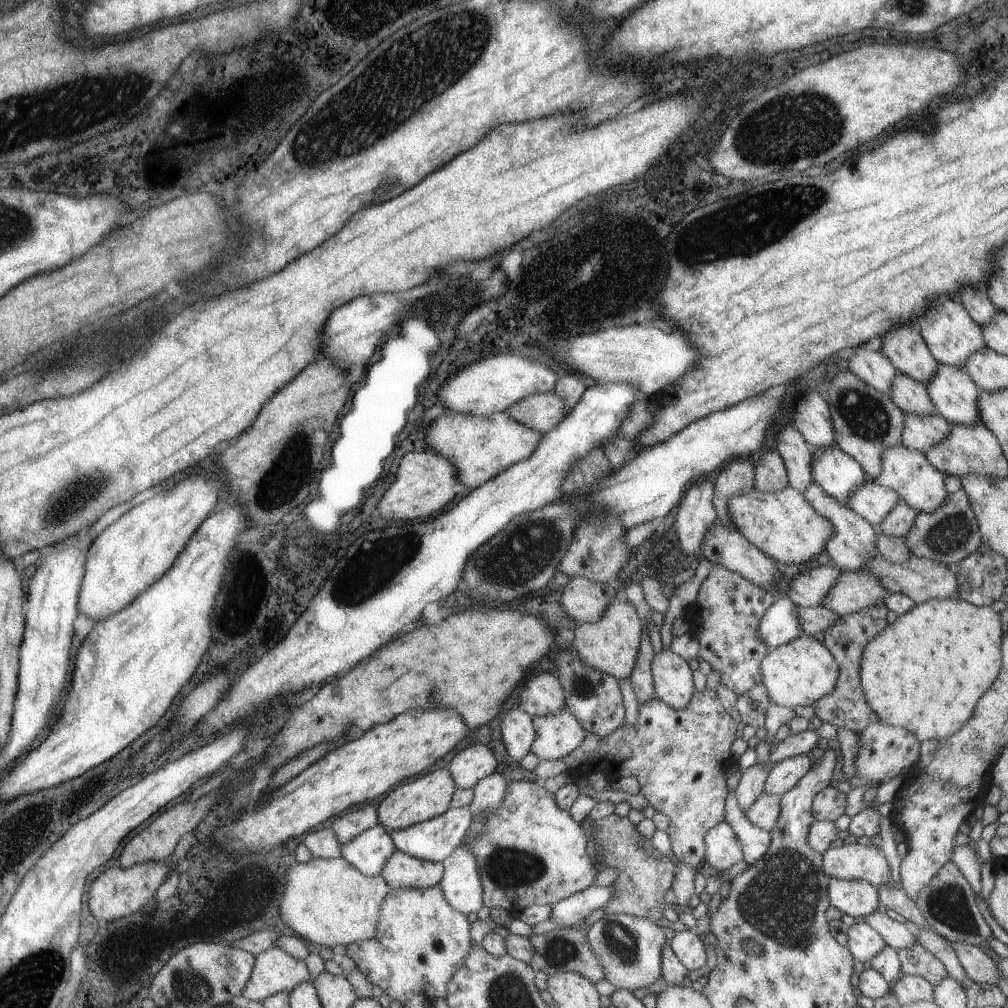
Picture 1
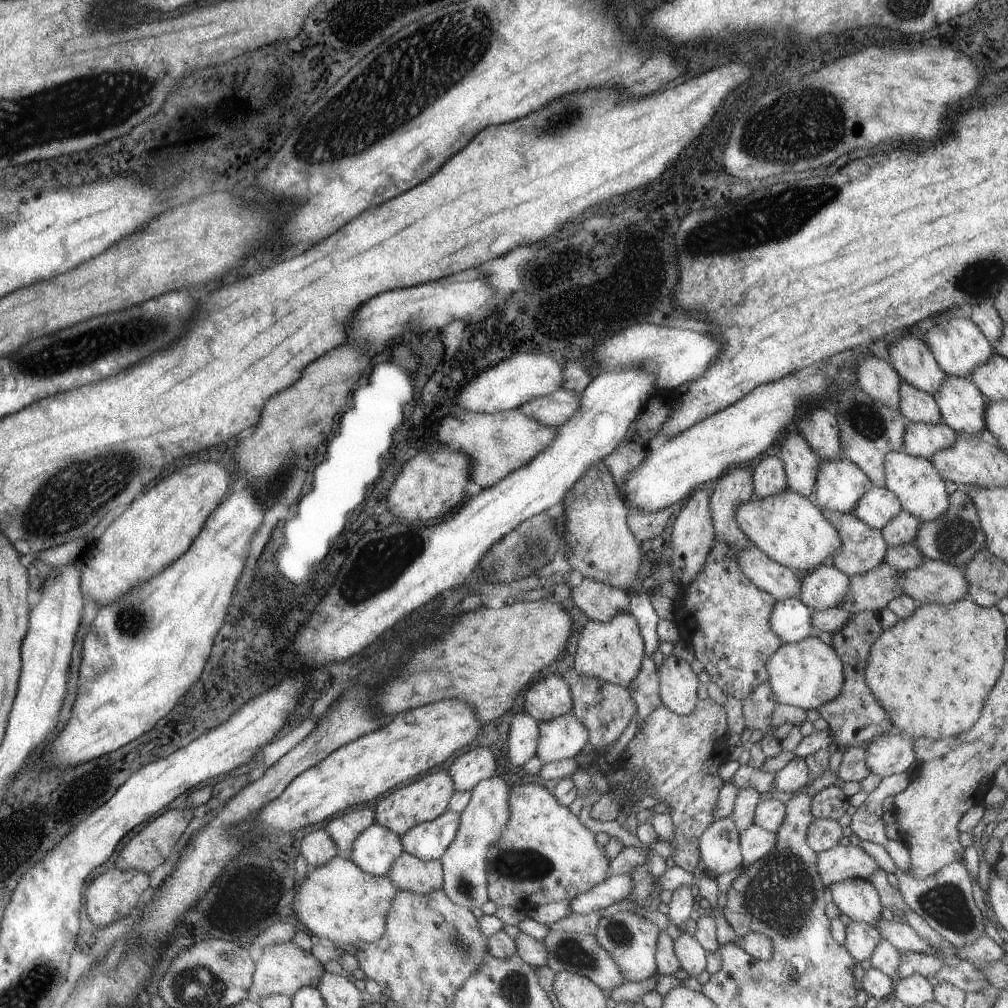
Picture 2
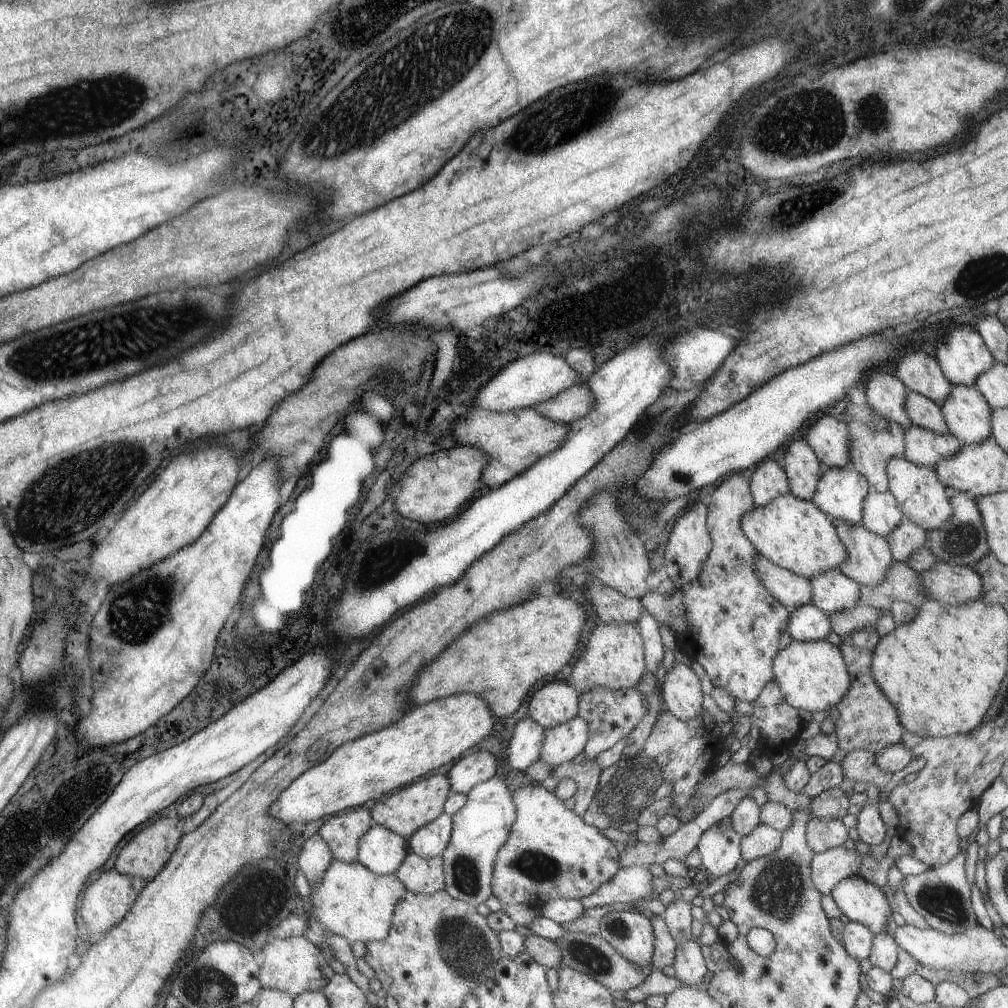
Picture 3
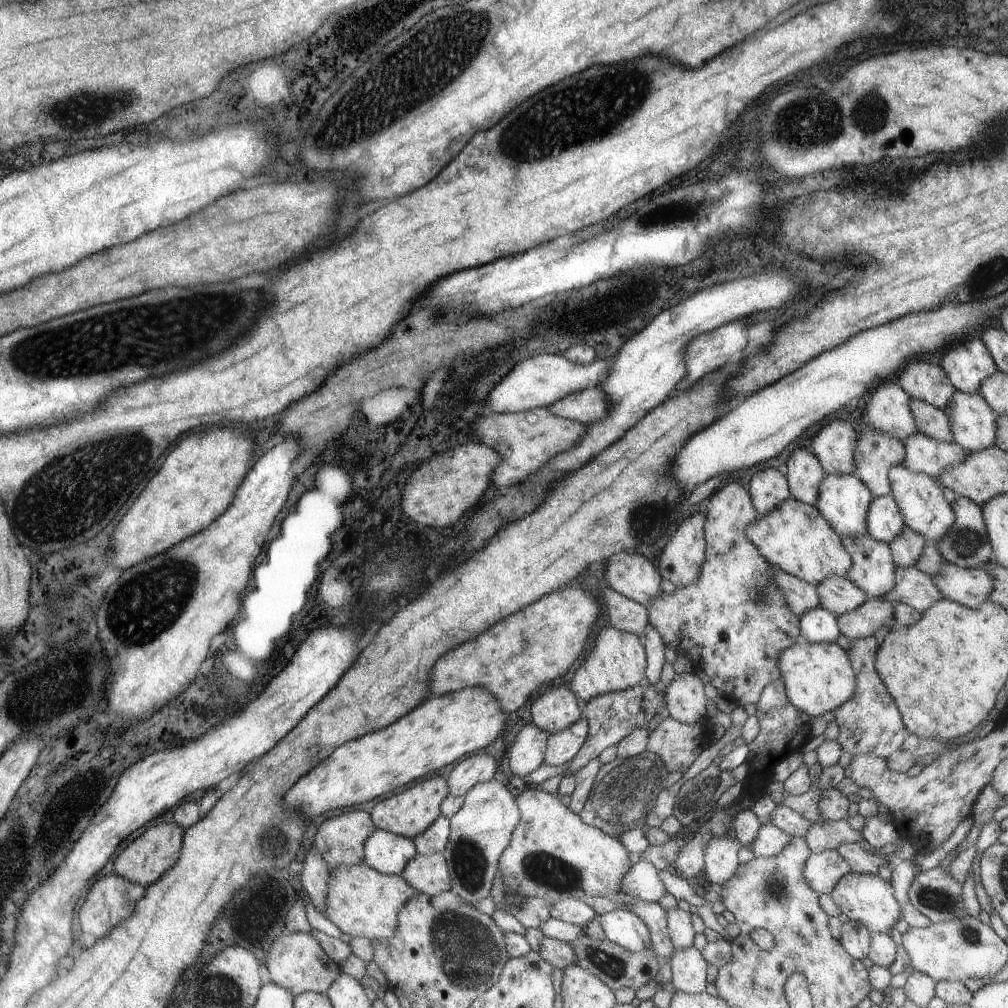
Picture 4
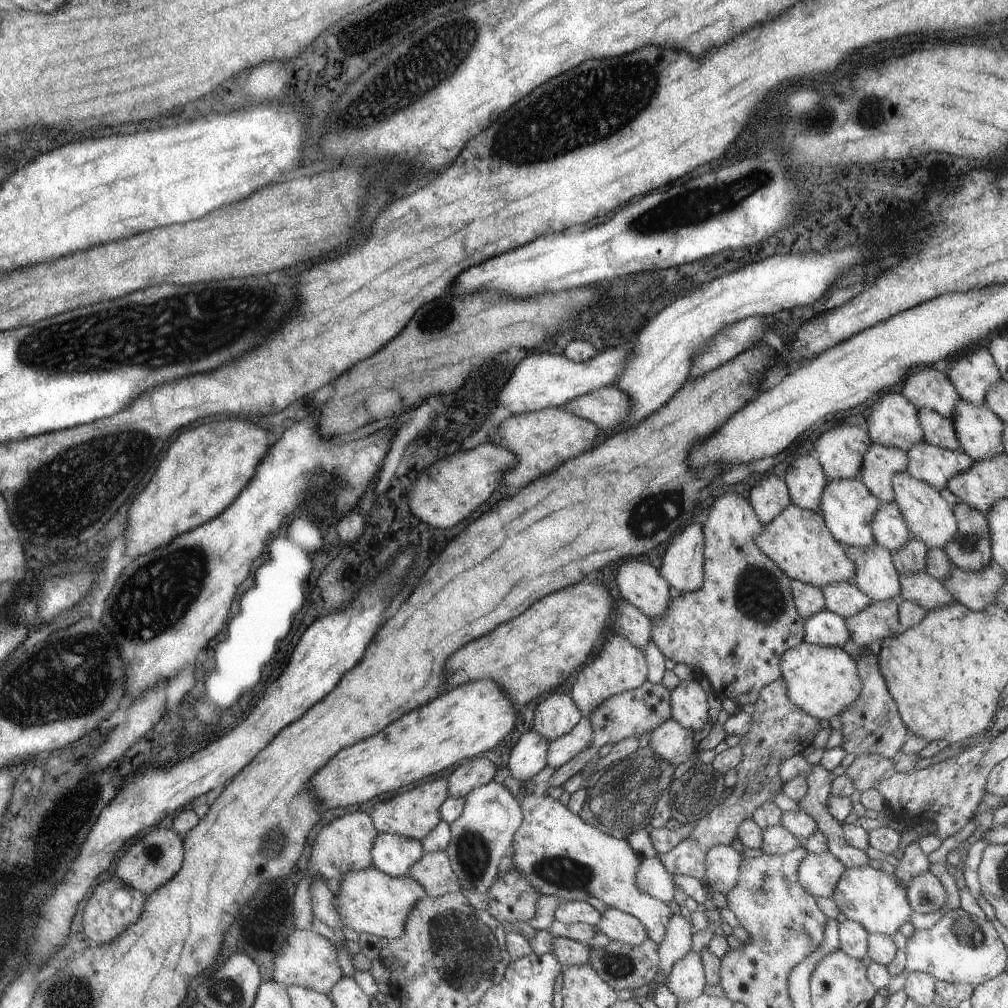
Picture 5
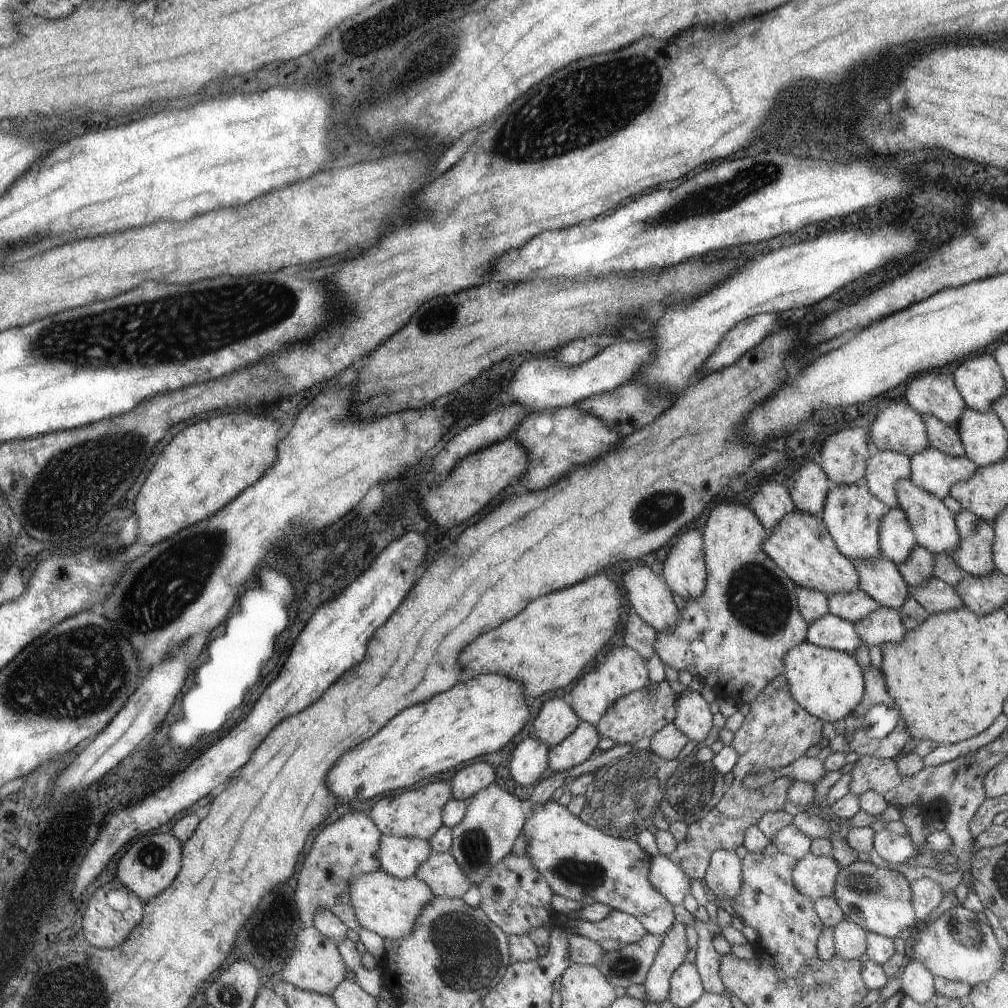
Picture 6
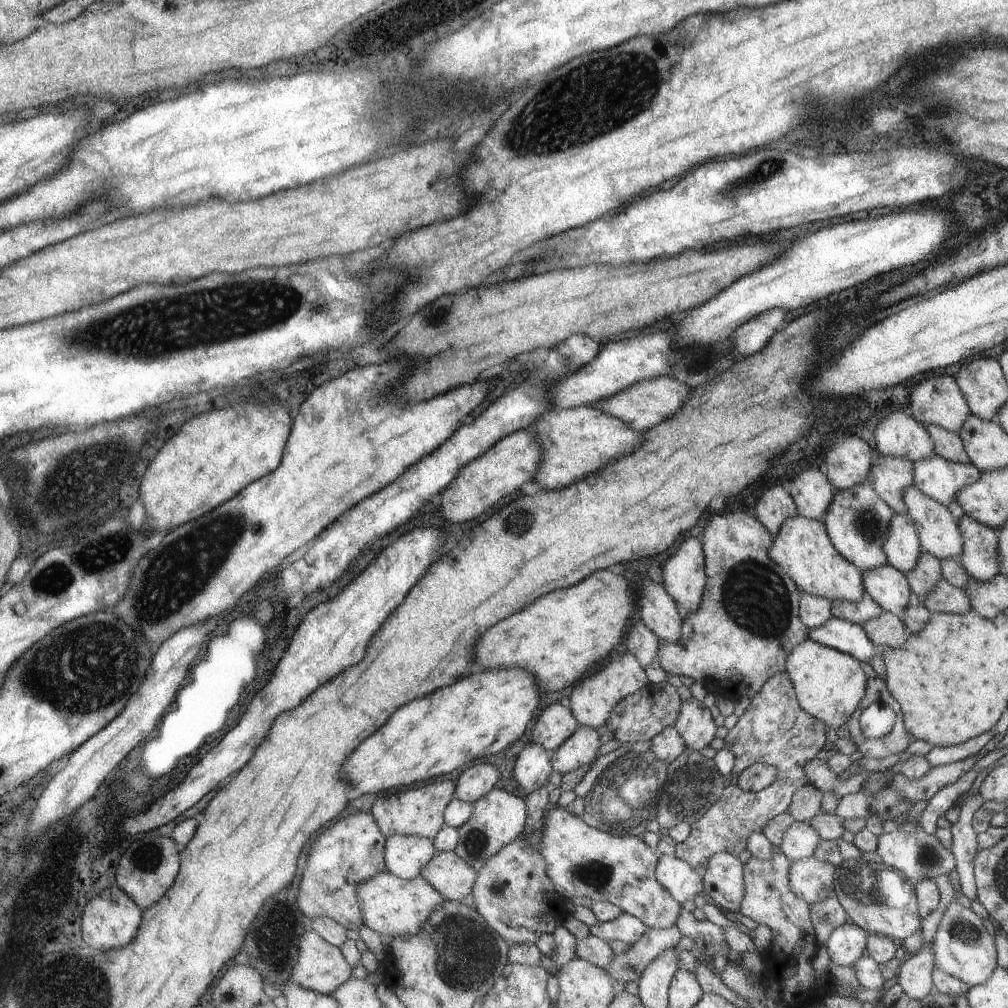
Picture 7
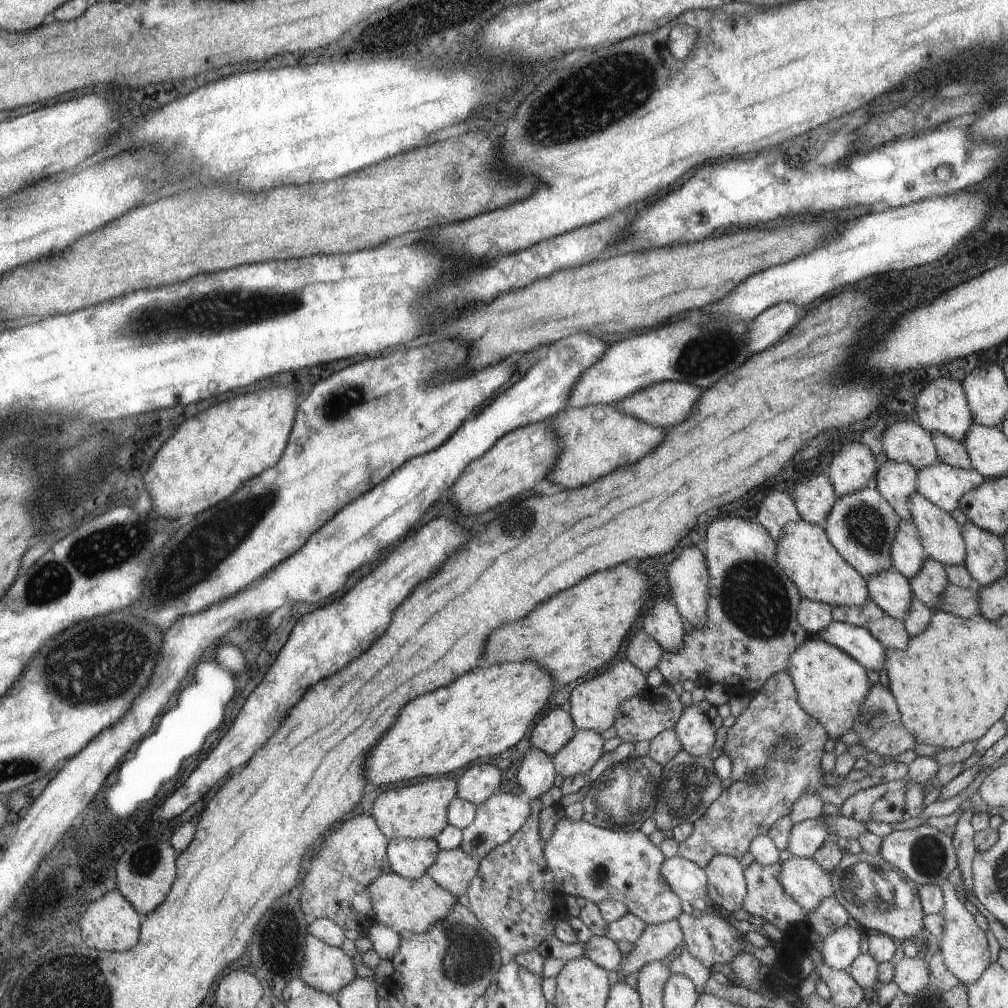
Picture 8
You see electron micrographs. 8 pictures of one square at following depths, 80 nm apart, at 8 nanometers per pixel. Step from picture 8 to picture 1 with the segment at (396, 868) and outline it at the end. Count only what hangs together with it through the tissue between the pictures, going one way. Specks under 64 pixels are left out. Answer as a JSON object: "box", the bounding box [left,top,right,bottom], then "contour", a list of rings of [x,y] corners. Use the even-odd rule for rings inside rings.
{"box":[340,824,394,876],"contour":[[[381,824],[360,832],[354,839],[349,842],[340,844],[340,856],[349,864],[354,865],[359,872],[367,876],[377,876],[382,867],[385,866],[386,860],[390,858],[390,854],[394,851],[394,841],[391,840],[390,833],[387,832]]]}

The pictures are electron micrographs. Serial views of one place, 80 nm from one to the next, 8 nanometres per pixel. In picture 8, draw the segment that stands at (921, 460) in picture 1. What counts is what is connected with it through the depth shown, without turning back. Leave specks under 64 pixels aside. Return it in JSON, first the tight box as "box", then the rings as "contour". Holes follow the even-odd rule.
{"box":[908,490,966,565],"contour":[[[917,490],[908,504],[911,521],[917,526],[927,558],[942,565],[961,565],[966,558],[966,546],[963,546],[959,524]]]}

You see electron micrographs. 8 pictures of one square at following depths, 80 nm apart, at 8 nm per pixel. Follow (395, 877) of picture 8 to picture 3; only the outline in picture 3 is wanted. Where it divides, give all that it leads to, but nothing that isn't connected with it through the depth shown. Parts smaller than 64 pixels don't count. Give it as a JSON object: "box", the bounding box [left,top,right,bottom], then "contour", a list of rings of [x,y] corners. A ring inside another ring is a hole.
{"box":[308,859,407,944],"contour":[[[333,859],[327,865],[321,880],[310,887],[310,895],[308,896],[310,916],[326,929],[327,933],[343,937],[349,944],[352,942],[374,943],[385,939],[390,930],[390,920],[394,914],[395,906],[407,892],[393,873],[388,875],[372,873],[357,860],[347,863]]]}

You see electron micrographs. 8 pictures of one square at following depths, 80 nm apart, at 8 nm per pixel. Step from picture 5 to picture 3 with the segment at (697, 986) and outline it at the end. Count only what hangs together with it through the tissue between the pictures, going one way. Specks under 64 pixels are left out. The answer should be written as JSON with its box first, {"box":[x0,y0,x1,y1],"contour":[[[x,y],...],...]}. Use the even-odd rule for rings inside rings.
{"box":[671,939,705,987],"contour":[[[694,939],[678,941],[675,950],[674,963],[671,967],[674,976],[685,986],[696,987],[701,982],[701,977],[705,974],[705,962],[701,955],[700,946]]]}

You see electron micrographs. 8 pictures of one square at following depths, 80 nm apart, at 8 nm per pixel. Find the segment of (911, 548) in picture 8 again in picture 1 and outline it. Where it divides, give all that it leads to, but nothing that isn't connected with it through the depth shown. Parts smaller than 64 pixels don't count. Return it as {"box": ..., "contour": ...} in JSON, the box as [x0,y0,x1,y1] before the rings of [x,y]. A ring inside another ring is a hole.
{"box":[846,477,898,525],"contour":[[[867,477],[846,500],[846,505],[870,525],[878,525],[897,504],[898,493]]]}

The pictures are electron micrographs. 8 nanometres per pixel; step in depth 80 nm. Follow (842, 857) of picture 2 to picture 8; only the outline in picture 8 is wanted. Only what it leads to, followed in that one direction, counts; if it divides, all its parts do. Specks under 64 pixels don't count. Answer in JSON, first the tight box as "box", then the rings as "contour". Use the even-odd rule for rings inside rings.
{"box":[777,856,834,912],"contour":[[[792,856],[782,861],[777,882],[805,912],[813,911],[823,899],[834,894],[829,873],[813,858]]]}

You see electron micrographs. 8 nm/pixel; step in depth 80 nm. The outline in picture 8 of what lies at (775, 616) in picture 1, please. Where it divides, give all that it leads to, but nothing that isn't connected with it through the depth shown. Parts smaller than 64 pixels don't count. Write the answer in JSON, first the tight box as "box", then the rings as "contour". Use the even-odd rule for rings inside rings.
{"box":[817,620,885,672],"contour":[[[832,620],[817,636],[819,640],[831,643],[854,657],[867,670],[877,672],[882,668],[885,648],[866,628]]]}

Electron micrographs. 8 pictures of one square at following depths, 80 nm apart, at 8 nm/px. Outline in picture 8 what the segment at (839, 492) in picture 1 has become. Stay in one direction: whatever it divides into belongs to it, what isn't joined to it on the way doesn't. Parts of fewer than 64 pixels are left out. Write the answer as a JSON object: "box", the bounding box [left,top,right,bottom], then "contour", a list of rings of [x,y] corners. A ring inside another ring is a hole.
{"box":[822,485,899,579],"contour":[[[870,485],[838,496],[824,518],[822,527],[843,560],[868,579],[871,575],[892,568],[890,546],[894,542],[899,520],[882,493]]]}

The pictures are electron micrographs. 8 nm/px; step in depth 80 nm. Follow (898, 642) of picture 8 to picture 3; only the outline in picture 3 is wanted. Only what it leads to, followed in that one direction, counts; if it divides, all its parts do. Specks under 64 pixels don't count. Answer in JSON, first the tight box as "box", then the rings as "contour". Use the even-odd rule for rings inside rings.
{"box":[827,605,885,637],"contour":[[[853,605],[845,610],[835,611],[827,615],[831,631],[842,637],[844,634],[856,631],[857,629],[873,625],[877,616],[885,608],[873,608],[867,605]]]}

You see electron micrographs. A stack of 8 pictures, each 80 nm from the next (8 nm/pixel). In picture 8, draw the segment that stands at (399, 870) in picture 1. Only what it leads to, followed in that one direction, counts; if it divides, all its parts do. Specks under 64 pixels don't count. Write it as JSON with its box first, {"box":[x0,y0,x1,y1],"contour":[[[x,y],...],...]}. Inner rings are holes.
{"box":[426,847,479,897],"contour":[[[461,847],[439,851],[426,872],[439,886],[455,897],[466,894],[470,880],[477,874],[479,860],[463,852]]]}

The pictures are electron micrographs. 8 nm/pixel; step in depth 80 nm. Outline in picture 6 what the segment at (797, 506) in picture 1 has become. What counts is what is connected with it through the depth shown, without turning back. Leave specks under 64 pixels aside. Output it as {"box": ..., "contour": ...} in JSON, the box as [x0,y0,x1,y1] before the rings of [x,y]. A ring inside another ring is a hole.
{"box":[762,510,858,596],"contour":[[[797,510],[783,515],[773,532],[767,535],[762,551],[799,587],[821,591],[826,596],[858,588],[857,567],[853,560],[838,551],[821,516]]]}

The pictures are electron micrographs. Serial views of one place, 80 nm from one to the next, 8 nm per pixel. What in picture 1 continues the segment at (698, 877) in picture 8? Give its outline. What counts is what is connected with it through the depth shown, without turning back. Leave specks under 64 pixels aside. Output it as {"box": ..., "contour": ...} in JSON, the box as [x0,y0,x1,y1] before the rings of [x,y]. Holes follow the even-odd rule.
{"box":[548,884,614,927],"contour":[[[612,884],[604,887],[591,885],[553,903],[548,919],[559,927],[575,925],[577,922],[583,921],[593,910],[602,908],[611,895],[614,895]]]}

